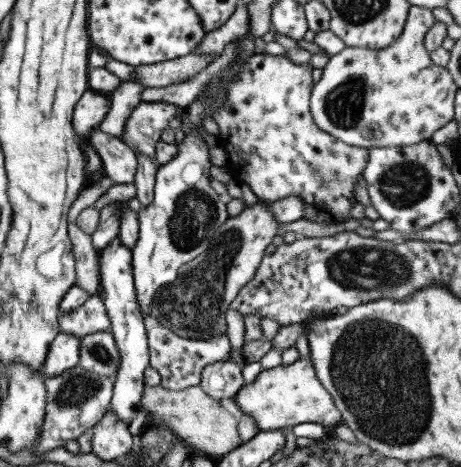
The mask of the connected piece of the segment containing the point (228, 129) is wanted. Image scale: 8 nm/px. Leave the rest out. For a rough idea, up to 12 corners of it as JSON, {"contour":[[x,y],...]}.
{"contour":[[232,62],[194,102],[264,202],[346,223],[369,149],[316,126],[317,72]]}

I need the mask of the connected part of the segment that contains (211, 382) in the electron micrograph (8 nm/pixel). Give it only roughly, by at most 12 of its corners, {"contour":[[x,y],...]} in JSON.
{"contour":[[232,358],[203,368],[199,385],[216,400],[245,385],[243,366]]}

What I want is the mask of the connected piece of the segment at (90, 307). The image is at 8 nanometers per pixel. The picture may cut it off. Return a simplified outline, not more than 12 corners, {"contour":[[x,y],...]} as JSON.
{"contour":[[101,293],[59,315],[60,332],[80,338],[110,331]]}

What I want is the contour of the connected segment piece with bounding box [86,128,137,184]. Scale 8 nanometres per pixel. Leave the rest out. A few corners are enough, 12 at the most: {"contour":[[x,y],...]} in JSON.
{"contour":[[95,129],[86,140],[116,184],[134,182],[137,156]]}

